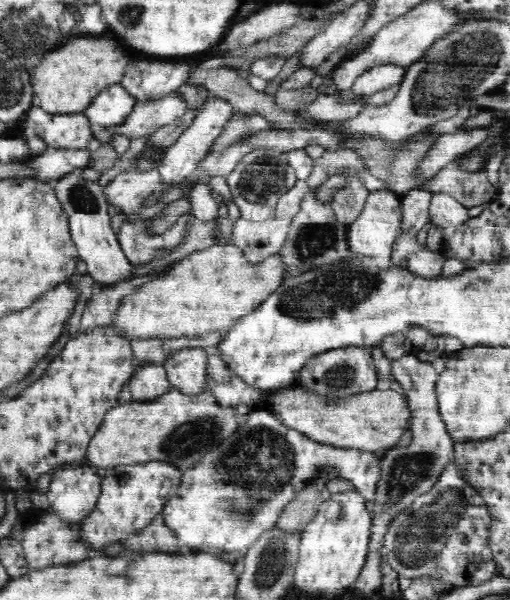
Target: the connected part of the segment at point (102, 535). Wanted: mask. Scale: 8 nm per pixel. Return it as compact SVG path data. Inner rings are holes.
M147 460L139 464L119 464L107 469L100 485L100 496L87 519L81 522L82 535L95 548L101 548L125 539L147 526L160 515L163 506L178 491L183 470L171 460Z

